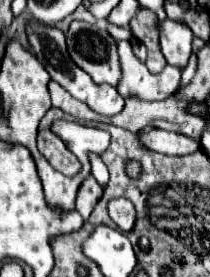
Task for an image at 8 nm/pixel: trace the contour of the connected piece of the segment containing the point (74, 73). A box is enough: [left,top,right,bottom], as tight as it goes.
[27,22,125,116]

